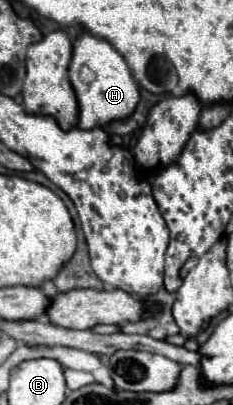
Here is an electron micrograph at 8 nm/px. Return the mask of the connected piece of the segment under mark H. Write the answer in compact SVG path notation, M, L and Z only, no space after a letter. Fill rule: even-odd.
M82 34L76 38L68 76L70 76L72 88L76 92L76 98L78 98L78 126L84 130L104 126L112 120L128 118L140 100L138 84L132 78L126 60L106 40L100 40L92 34ZM84 68L88 68L94 74L94 78L88 82L80 80Z

